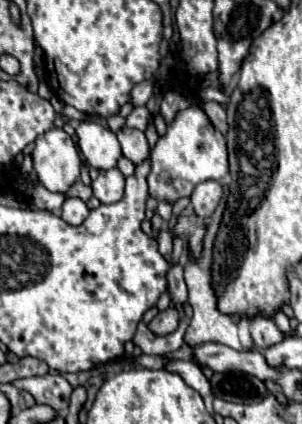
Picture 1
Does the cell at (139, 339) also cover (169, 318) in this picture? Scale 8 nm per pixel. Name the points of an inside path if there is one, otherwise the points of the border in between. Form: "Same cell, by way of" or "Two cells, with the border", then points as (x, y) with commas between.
Two cells, with the border (147, 325), (156, 335), (169, 335), (178, 328), (178, 325), (180, 324), (180, 321), (183, 318)

